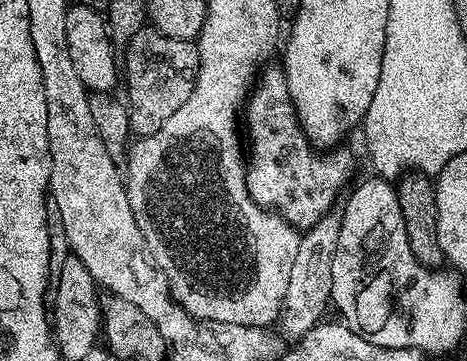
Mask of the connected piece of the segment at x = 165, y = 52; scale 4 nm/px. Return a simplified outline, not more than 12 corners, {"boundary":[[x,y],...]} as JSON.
{"boundary":[[148,25],[122,51],[132,134],[153,135],[190,97],[193,41]]}

